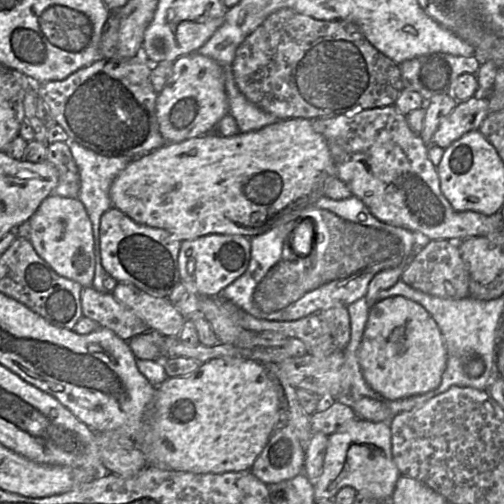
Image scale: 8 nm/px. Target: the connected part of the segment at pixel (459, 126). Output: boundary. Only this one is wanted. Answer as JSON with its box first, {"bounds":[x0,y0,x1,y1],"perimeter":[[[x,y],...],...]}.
{"bounds":[432,97,490,149],"perimeter":[[[472,97],[458,102],[455,109],[443,119],[433,135],[432,144],[446,149],[466,133],[479,130],[490,114],[489,97]]]}

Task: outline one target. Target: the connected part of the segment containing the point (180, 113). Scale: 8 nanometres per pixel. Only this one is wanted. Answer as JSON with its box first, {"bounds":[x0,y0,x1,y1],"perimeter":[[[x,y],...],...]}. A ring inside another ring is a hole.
{"bounds":[156,53,228,143],"perimeter":[[[191,53],[174,61],[172,75],[156,101],[159,130],[167,143],[180,143],[207,134],[228,110],[224,71],[215,60]]]}

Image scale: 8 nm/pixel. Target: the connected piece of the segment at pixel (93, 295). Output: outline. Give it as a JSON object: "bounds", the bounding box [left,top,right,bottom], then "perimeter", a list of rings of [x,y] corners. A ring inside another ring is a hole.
{"bounds":[81,287,149,341],"perimeter":[[[93,287],[81,292],[82,315],[110,329],[119,338],[128,341],[149,330],[131,309],[121,304],[111,293],[102,293]]]}

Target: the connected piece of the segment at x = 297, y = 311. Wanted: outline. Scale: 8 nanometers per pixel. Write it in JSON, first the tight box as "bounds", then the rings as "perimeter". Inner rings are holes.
{"bounds":[221,196,431,321],"perimeter":[[[351,196],[345,200],[332,200],[327,197],[320,198],[315,204],[309,206],[308,208],[293,212],[291,214],[285,215],[281,217],[269,230],[266,232],[249,238],[250,240],[250,261],[246,271],[237,278],[230,285],[225,287],[221,292],[221,296],[235,305],[243,309],[245,312],[254,316],[258,319],[264,319],[269,321],[295,321],[306,317],[311,314],[318,314],[321,310],[329,309],[336,306],[348,306],[349,304],[357,301],[358,299],[365,296],[370,281],[374,278],[374,276],[382,270],[397,267],[402,262],[408,262],[415,252],[419,249],[421,245],[424,244],[424,241],[431,240],[422,240],[417,234],[397,226],[392,226],[386,224],[380,220],[378,220],[373,214],[370,212],[368,207],[357,197]],[[304,220],[309,220],[314,227],[314,235],[313,235],[313,247],[311,252],[307,256],[299,256],[294,253],[291,248],[291,233],[295,229],[295,227]]]}

